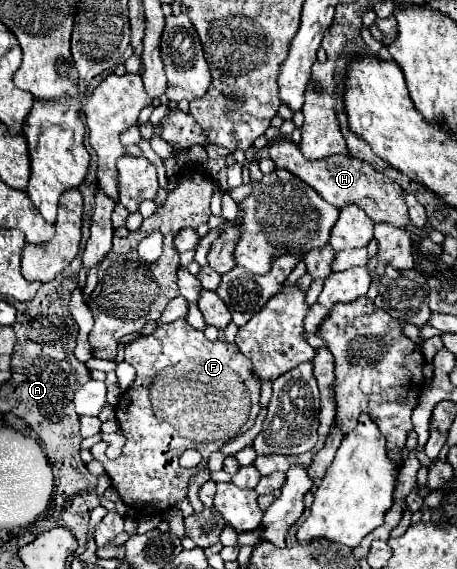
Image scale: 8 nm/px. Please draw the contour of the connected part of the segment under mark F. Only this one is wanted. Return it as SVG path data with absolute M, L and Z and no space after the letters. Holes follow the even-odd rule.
M186 319L160 325L152 335L132 341L124 349L124 361L136 369L134 383L122 393L116 405L116 419L126 443L116 459L108 459L106 441L96 443L92 447L92 455L104 465L112 487L120 493L128 507L150 505L158 511L168 511L186 497L190 477L208 467L210 453L220 451L230 439L244 435L254 425L260 411L260 379L256 379L252 373L252 361L240 353L236 343L226 343L220 339L212 343ZM186 449L200 451L202 463L196 469L182 469L178 465L178 459Z

